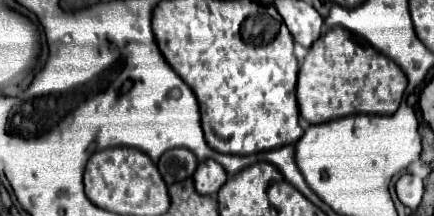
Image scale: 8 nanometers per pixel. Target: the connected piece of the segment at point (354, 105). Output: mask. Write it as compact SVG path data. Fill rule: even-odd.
M332 27L310 47L300 65L296 101L300 117L308 123L326 123L354 113L392 115L402 101L404 89L406 75L392 59L378 53L366 39L342 27Z

